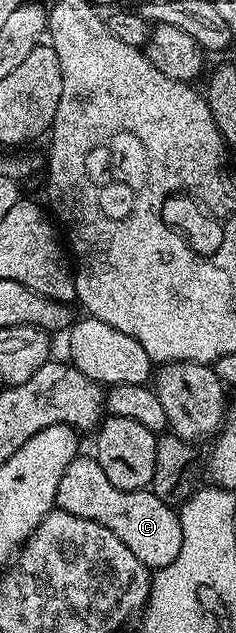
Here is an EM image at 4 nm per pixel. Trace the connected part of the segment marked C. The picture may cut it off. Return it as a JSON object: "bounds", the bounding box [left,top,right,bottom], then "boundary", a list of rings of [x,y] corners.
{"bounds":[56,456,183,571],"boundary":[[[77,456],[69,464],[67,471],[63,471],[63,479],[59,479],[56,508],[107,527],[107,531],[123,539],[123,544],[131,550],[131,555],[135,555],[135,559],[139,559],[139,563],[143,563],[150,571],[167,567],[167,563],[175,563],[175,555],[179,555],[179,546],[183,543],[181,519],[174,506],[163,503],[163,499],[156,497],[149,489],[136,489],[128,493],[115,487],[115,483],[111,483],[111,479],[103,475],[103,467],[99,467],[99,463],[92,456]]]}

